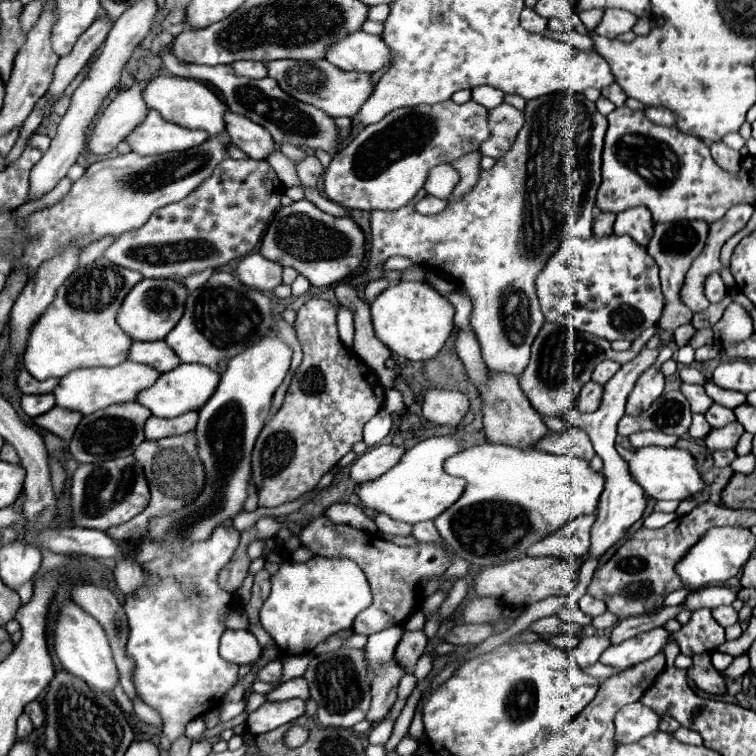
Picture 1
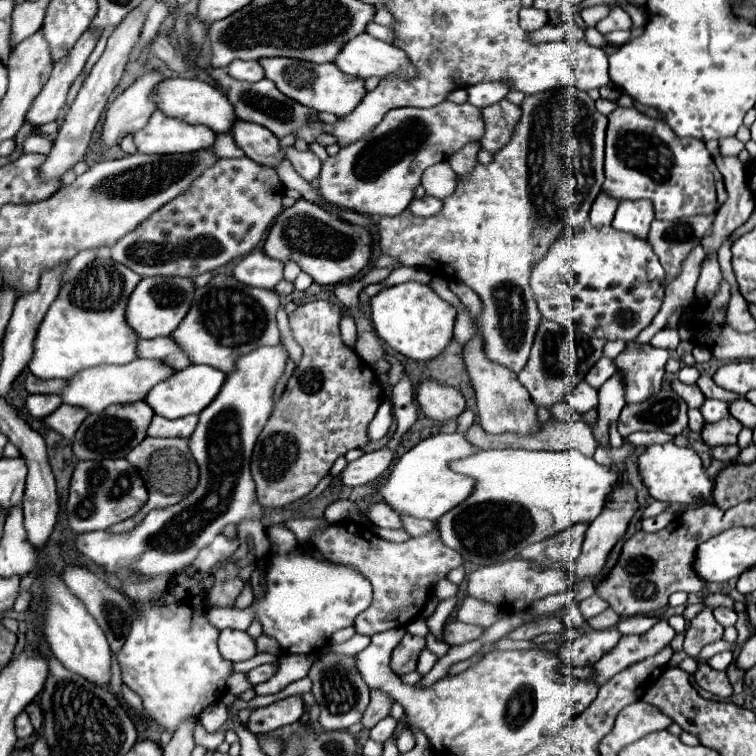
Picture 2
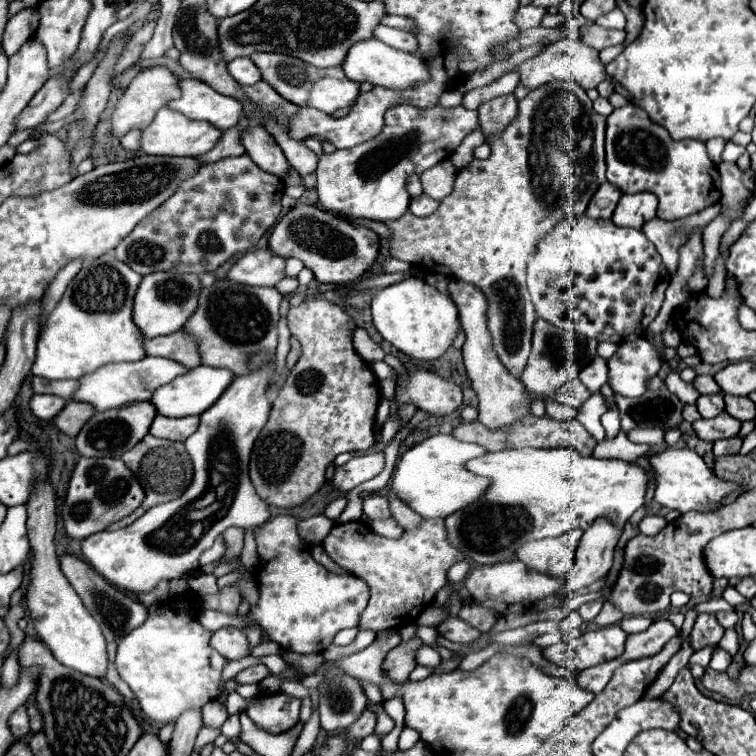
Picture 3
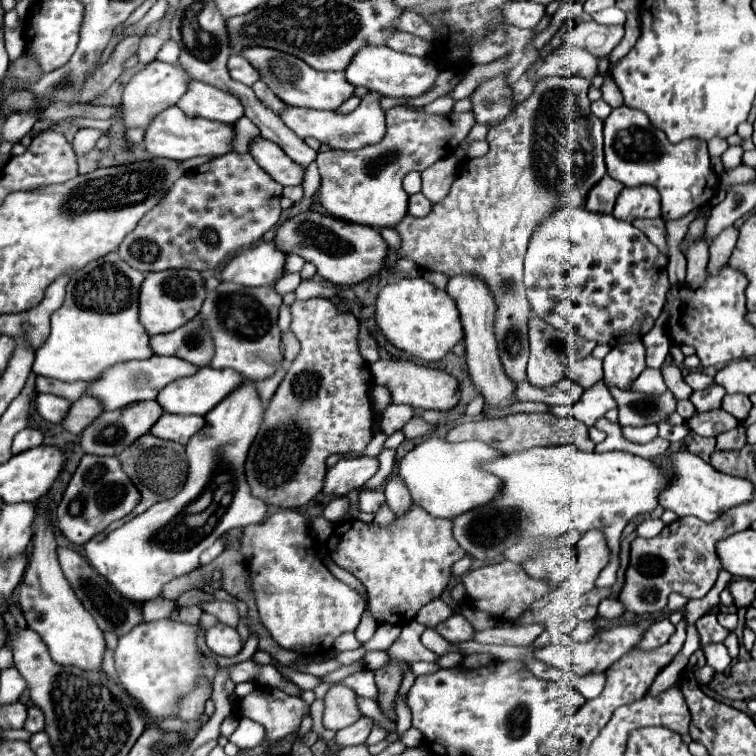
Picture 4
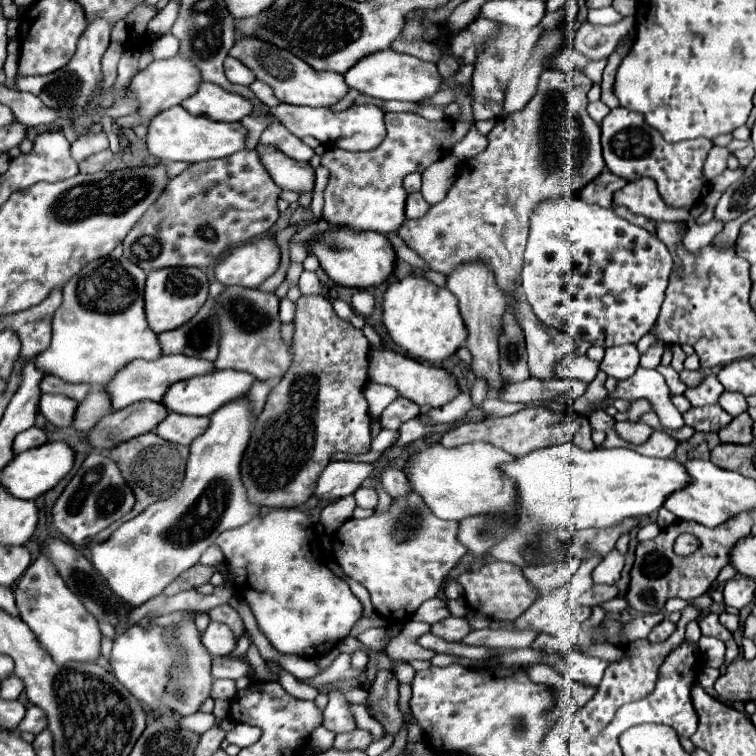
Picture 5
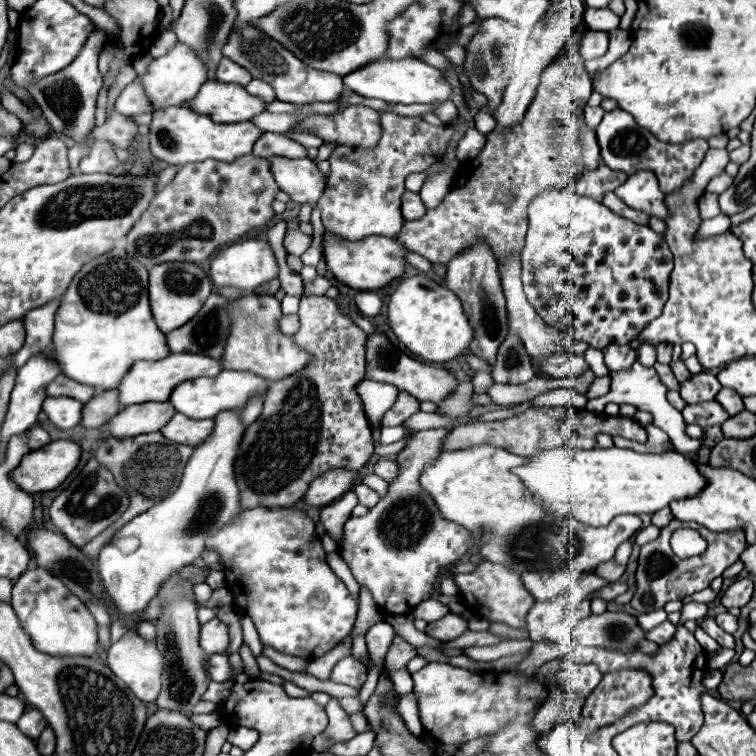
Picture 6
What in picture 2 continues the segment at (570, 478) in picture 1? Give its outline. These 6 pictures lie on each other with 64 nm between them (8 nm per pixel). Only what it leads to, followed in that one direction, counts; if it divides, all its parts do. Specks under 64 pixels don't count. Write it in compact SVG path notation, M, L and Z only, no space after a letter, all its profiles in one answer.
M516 448L480 450L452 464L452 470L476 478L478 486L476 492L464 504L460 504L460 508L446 512L446 516L438 520L440 536L446 546L454 548L464 556L466 562L472 562L476 566L512 560L520 554L520 548L526 548L532 542L556 536L580 522L590 524L608 506L608 498L620 480L620 474L612 472L610 466L602 466L594 458L582 456L576 450L566 452L536 452Z

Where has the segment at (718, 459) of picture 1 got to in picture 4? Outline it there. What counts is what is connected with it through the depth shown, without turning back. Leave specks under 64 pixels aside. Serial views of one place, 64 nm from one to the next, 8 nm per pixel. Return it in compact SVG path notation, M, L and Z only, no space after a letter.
M744 420L738 422L738 426L734 430L722 432L716 436L718 444L716 448L730 448L730 450L740 450L746 446L746 428L744 428Z

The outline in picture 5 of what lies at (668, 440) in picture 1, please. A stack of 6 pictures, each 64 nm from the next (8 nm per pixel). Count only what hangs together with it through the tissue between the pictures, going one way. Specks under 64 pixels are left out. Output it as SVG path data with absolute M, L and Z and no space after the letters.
M616 422L614 428L618 430L620 438L624 438L624 440L628 440L632 444L642 444L652 434L652 428L642 424L642 422Z

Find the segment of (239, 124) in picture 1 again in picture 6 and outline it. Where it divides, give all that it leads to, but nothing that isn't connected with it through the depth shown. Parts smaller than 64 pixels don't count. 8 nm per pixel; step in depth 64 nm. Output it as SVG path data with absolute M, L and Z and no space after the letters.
M272 158L272 174L278 182L278 188L298 204L316 204L326 188L326 176L318 170L316 162L310 158L290 160L290 158Z

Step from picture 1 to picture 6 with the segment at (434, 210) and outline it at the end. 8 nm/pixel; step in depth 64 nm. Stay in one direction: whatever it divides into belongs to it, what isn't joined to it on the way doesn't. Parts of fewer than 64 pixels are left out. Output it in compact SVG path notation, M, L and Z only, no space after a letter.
M406 190L402 194L400 210L402 210L404 220L418 220L418 218L422 218L426 214L426 208L424 208L420 196L416 192L410 192L410 190Z

